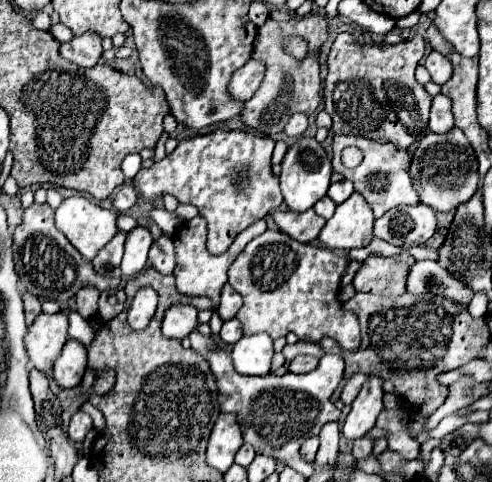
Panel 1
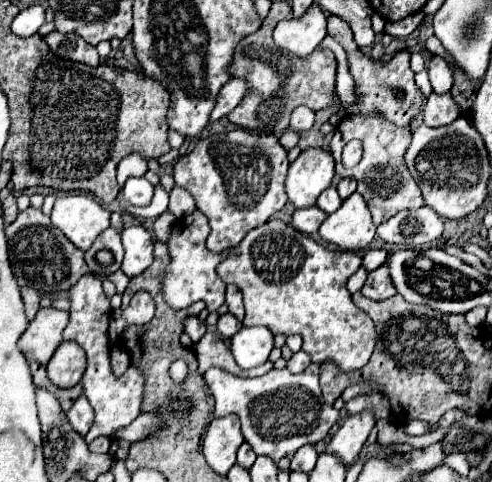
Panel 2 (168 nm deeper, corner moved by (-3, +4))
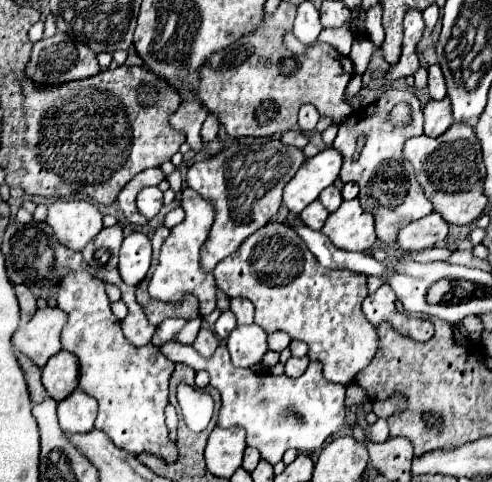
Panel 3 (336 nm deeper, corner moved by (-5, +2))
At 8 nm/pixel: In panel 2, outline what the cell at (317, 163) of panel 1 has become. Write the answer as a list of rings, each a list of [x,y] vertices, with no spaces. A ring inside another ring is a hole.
[[[322,148],[304,150],[288,170],[286,194],[296,208],[310,208],[330,186],[334,176],[334,158]]]

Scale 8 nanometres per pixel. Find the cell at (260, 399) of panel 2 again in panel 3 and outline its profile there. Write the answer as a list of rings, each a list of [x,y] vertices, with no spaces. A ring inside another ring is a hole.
[[[174,340],[166,342],[160,350],[172,362],[184,362],[194,370],[206,370],[210,374],[210,384],[222,398],[218,426],[242,426],[246,430],[246,444],[256,448],[270,464],[280,462],[288,448],[296,448],[306,454],[318,450],[328,436],[336,434],[344,426],[346,386],[328,382],[322,376],[322,364],[318,362],[310,362],[308,370],[300,378],[288,378],[286,374],[252,374],[246,368],[236,368],[226,346],[218,346],[210,360],[198,356],[192,346]]]

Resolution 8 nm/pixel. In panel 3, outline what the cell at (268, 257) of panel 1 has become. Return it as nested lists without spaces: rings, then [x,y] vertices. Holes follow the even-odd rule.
[[[268,222],[248,236],[238,252],[214,268],[214,278],[226,296],[244,296],[254,304],[254,322],[268,334],[282,330],[292,340],[306,342],[310,360],[324,364],[330,382],[350,384],[378,352],[376,326],[362,312],[362,300],[368,296],[366,276],[322,268],[304,240],[284,222]]]

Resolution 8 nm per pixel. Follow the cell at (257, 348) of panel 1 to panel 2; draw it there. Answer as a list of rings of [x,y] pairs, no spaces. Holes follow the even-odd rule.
[[[242,326],[230,338],[230,352],[236,364],[244,370],[264,364],[272,348],[272,332],[264,330],[264,326]]]

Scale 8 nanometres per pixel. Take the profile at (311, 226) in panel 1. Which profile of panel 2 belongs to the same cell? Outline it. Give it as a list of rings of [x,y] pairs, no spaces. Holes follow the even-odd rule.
[[[310,206],[310,208],[302,208],[302,210],[294,210],[292,226],[304,234],[314,234],[314,232],[318,232],[320,224],[326,218],[328,218],[328,214],[324,210],[320,210],[318,206]]]

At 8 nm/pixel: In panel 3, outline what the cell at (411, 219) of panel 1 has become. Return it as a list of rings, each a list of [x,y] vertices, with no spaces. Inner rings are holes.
[[[430,212],[422,220],[414,220],[406,228],[402,228],[398,232],[396,242],[402,250],[414,252],[432,248],[434,244],[442,242],[446,234],[448,234],[448,222],[438,212]]]

